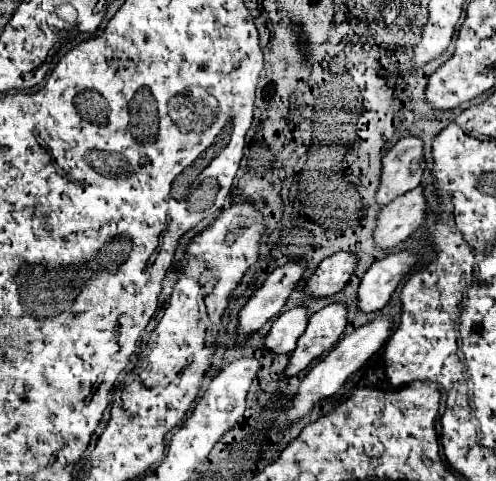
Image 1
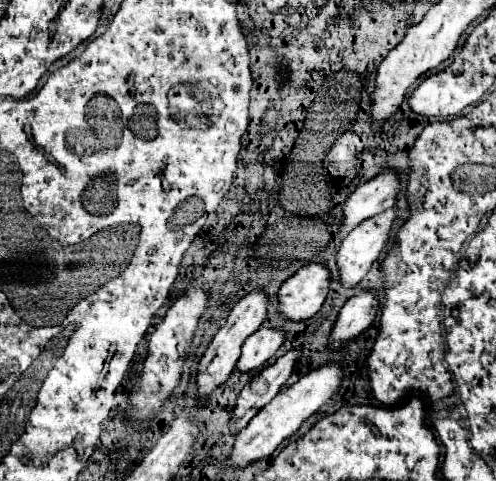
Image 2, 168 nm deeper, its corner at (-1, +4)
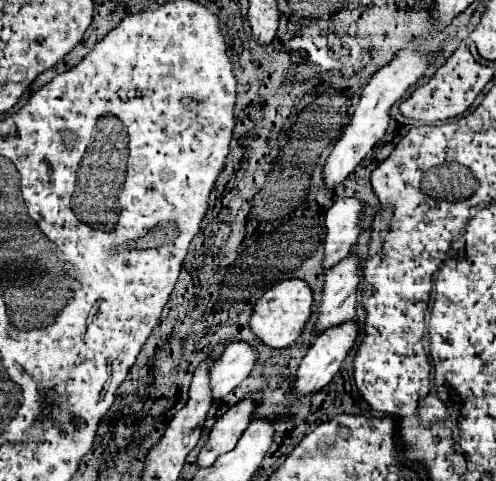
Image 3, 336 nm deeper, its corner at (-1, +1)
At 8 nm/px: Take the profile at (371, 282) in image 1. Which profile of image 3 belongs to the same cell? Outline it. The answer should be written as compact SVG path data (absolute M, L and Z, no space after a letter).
M356 319L344 321L344 325L336 325L336 329L326 329L320 333L298 367L298 391L308 395L328 385L340 371L342 361L350 353L358 335L360 327Z

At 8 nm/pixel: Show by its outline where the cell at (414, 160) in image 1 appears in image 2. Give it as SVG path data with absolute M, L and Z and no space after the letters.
M382 170L370 182L360 184L344 202L342 206L342 224L340 224L340 238L344 240L360 222L372 218L396 202L398 192L398 176L392 170Z

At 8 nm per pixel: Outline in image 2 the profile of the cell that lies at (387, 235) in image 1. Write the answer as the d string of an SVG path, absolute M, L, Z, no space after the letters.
M394 208L374 218L368 218L368 222L356 226L352 234L348 234L348 238L340 244L336 264L340 270L340 284L344 288L356 288L368 274L372 262L378 260L378 254L388 242L394 218Z

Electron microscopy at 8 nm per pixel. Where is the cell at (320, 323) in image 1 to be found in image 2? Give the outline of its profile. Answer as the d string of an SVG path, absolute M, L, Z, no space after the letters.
M298 350L286 352L272 366L260 370L244 386L244 390L240 392L240 396L236 400L234 414L230 418L230 432L232 434L238 434L242 428L246 428L250 418L254 418L258 414L258 410L264 408L278 394L278 390L284 386L284 382L292 374L292 368L296 366L298 358L300 358Z

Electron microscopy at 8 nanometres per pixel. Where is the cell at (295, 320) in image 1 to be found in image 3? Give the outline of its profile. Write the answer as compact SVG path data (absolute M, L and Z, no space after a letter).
M246 341L230 343L220 361L210 369L212 395L214 399L226 397L234 387L238 387L254 369L258 361L258 349Z

